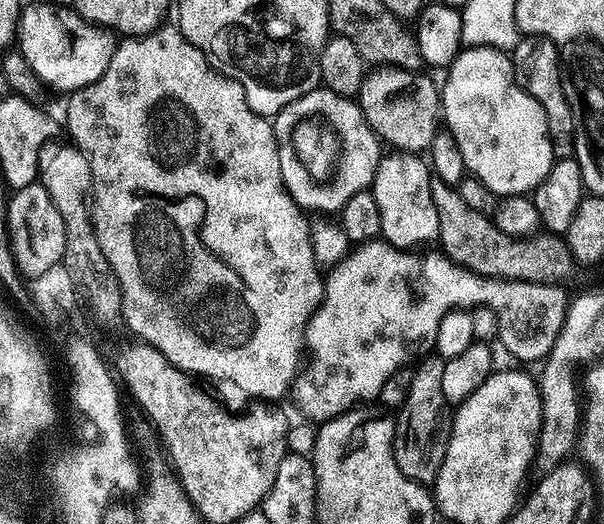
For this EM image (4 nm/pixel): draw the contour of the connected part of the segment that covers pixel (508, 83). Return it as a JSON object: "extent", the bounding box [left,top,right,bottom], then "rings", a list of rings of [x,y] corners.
{"extent":[441,46,557,197],"rings":[[[467,46],[460,51],[459,56],[453,63],[449,71],[446,73],[447,81],[441,84],[441,116],[447,124],[446,131],[453,134],[453,138],[457,138],[457,146],[461,146],[461,158],[465,158],[465,166],[470,175],[482,182],[485,186],[489,186],[489,190],[495,193],[496,197],[500,196],[522,196],[524,194],[534,193],[535,187],[539,185],[545,178],[545,174],[549,174],[552,164],[557,159],[555,145],[551,143],[551,135],[547,129],[547,119],[545,118],[545,110],[541,106],[541,102],[537,102],[537,98],[533,98],[522,88],[515,80],[515,65],[512,57],[506,51],[498,48],[477,48]]]}

